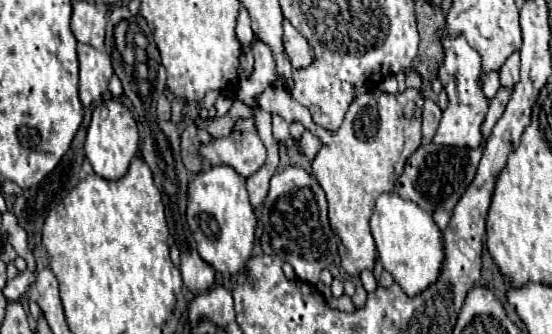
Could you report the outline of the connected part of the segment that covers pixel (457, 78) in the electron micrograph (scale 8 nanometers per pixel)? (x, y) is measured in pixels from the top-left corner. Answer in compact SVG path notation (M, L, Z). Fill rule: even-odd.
M445 35L443 47L445 47L445 57L443 57L443 65L439 67L439 79L443 83L443 89L447 91L449 105L443 111L443 117L439 121L433 141L437 145L479 147L479 143L483 139L479 127L481 127L487 107L489 107L489 99L485 99L485 95L481 91L481 57L473 47L469 47L465 37L449 39Z

